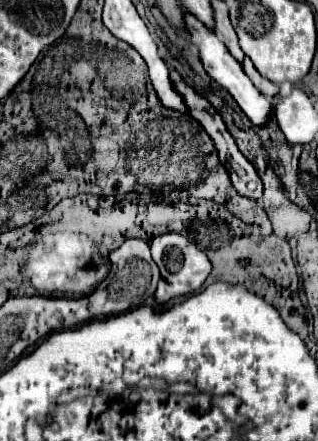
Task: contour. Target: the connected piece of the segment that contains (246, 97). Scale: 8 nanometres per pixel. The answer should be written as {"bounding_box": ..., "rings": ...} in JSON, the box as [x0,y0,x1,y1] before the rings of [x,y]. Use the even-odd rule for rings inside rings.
{"bounding_box":[185,17,271,127],"rings":[[[185,17],[187,21],[187,29],[191,33],[191,43],[197,45],[199,49],[199,55],[201,55],[201,63],[205,67],[205,71],[209,73],[209,77],[219,83],[223,89],[227,89],[231,93],[231,97],[237,101],[237,105],[243,109],[243,113],[249,117],[249,121],[255,125],[255,127],[263,127],[271,121],[271,101],[267,97],[263,97],[255,87],[253,83],[249,81],[249,77],[243,73],[243,67],[235,61],[235,57],[231,57],[231,53],[227,51],[227,47],[219,41],[219,37],[215,33],[211,33],[201,21],[197,21],[195,17]]]}

